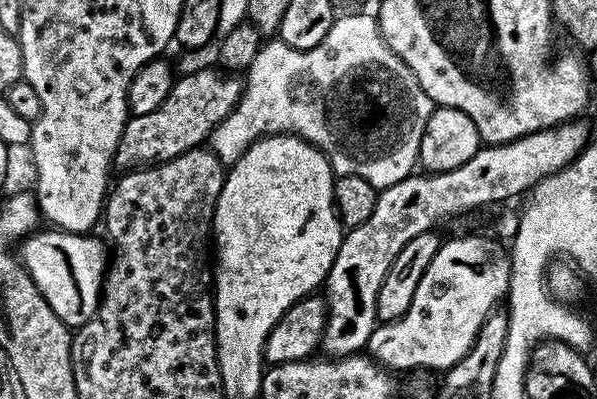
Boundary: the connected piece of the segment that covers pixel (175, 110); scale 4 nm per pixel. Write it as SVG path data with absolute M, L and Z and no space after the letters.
M199 68L188 76L180 75L173 90L169 90L169 98L161 102L157 110L131 116L123 127L115 151L114 167L119 167L119 170L134 170L140 166L164 164L167 160L200 147L210 137L213 129L237 106L245 87L238 75L215 68Z

